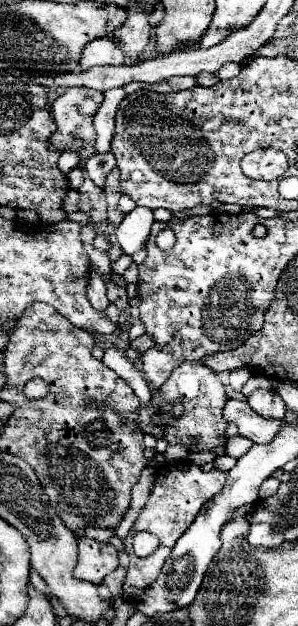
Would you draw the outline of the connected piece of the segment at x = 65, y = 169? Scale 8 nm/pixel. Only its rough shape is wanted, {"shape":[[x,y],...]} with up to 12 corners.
{"shape":[[63,152],[59,156],[59,170],[69,174],[79,156],[75,152]]}

